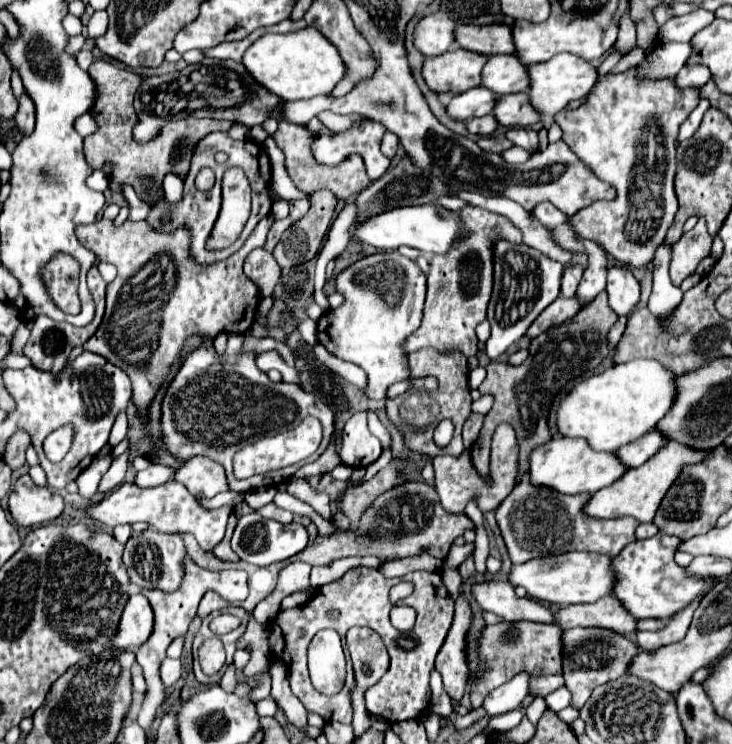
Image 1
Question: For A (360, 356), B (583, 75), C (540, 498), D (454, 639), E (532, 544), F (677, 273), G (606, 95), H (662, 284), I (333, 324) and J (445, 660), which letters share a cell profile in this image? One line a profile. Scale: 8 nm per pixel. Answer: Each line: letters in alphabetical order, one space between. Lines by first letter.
A I
B
C E
D J
F
G
H

